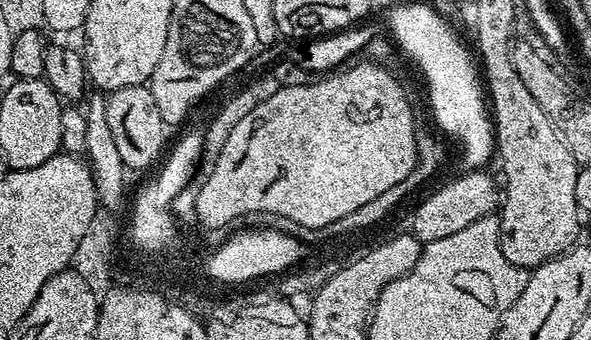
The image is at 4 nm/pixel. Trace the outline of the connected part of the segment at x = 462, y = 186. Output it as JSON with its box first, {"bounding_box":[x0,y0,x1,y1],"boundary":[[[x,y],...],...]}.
{"bounding_box":[410,171,502,243],"boundary":[[[464,171],[461,177],[445,183],[441,189],[436,189],[412,213],[410,232],[421,243],[434,239],[446,239],[446,235],[455,235],[470,223],[478,223],[478,219],[497,212],[502,201],[502,193],[496,190],[496,181],[488,171]]]}

